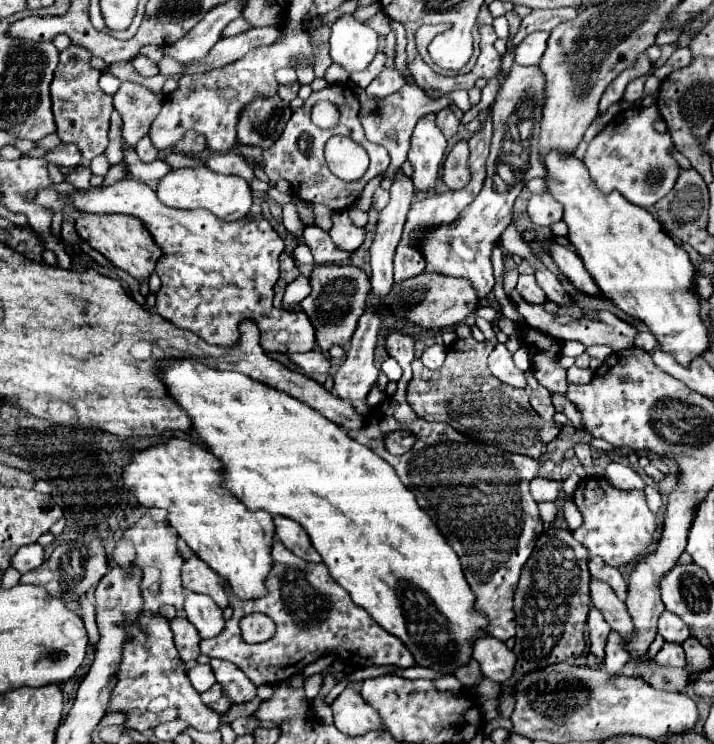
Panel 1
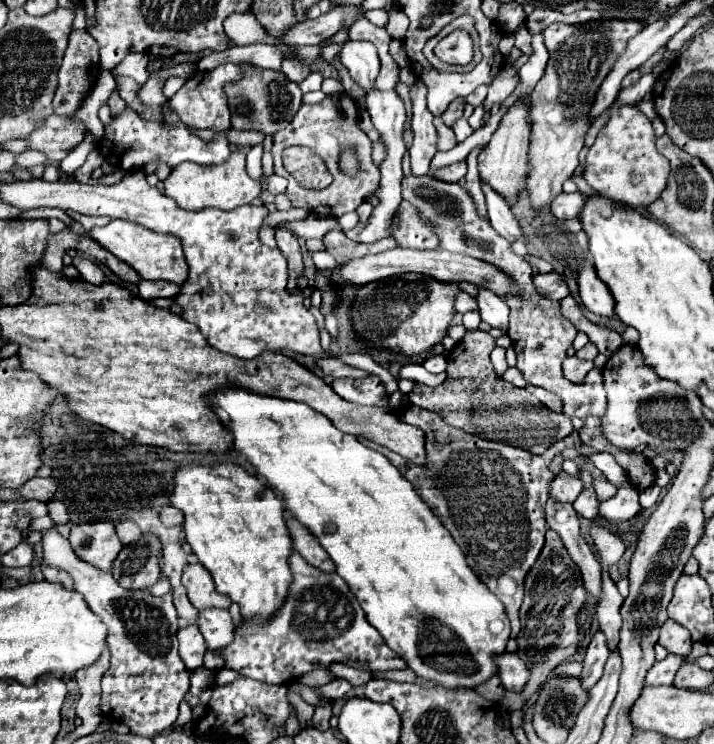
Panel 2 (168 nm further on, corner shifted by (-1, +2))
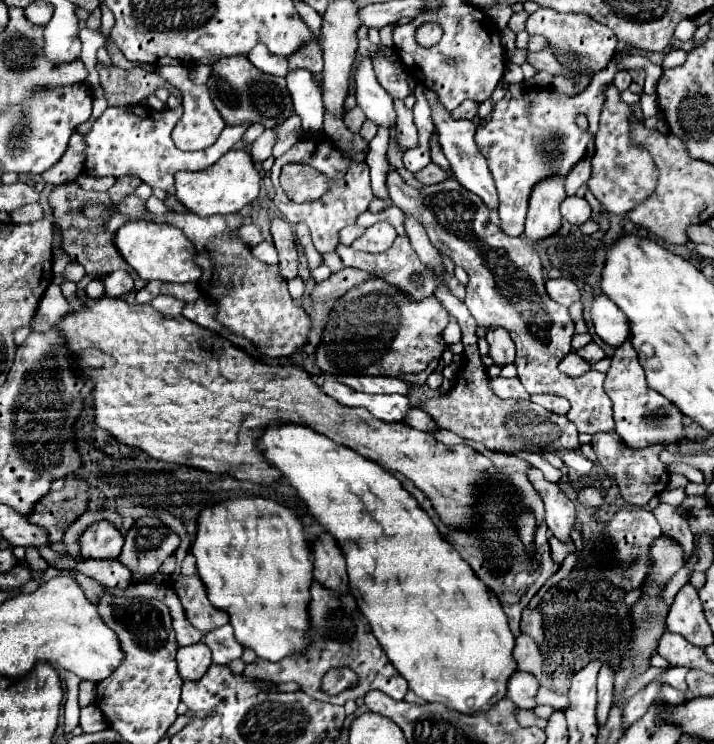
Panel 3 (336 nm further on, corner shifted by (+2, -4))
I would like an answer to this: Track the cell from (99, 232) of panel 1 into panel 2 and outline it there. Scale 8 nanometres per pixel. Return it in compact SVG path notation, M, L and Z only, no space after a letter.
M112 220L108 226L92 228L90 236L96 242L100 242L106 250L110 250L116 258L120 258L122 262L132 266L140 274L140 278L146 278L146 280L162 278L162 280L176 282L176 284L186 282L188 264L182 254L182 244L180 244L178 236L150 232L148 228L142 228L140 224L126 222L126 220Z

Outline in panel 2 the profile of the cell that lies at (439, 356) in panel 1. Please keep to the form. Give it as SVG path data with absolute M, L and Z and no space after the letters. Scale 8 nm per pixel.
M432 356L424 362L424 368L432 374L440 374L440 372L446 370L446 358L444 356Z

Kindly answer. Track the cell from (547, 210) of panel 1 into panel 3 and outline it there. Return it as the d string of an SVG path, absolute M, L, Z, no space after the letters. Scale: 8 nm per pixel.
M569 196L563 200L561 204L561 216L563 220L571 222L571 224L583 224L591 218L591 206L585 198L577 198L577 196Z

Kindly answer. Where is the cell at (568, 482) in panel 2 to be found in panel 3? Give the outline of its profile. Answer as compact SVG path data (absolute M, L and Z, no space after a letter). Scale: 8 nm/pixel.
M585 486L585 488L581 488L577 492L577 500L581 504L585 504L585 506L601 506L603 494L597 488L593 488L593 486Z

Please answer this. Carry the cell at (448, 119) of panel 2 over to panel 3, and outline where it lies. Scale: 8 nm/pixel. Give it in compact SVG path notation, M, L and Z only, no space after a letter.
M465 100L461 106L457 106L457 108L451 112L451 118L465 118L465 120L471 120L475 114L477 114L477 102Z

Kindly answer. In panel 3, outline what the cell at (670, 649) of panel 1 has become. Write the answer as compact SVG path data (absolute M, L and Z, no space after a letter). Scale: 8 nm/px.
M653 680L653 682L649 682L643 690L639 690L633 698L627 700L627 704L625 704L625 708L623 708L623 726L625 726L625 728L631 726L633 722L637 722L637 720L649 710L651 702L653 702L653 700L659 696L659 692L661 692L661 686L663 686L663 682Z

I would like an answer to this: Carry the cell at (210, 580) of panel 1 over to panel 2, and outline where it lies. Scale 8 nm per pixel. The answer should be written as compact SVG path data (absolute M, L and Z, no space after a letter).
M188 564L182 572L182 584L196 610L202 608L230 608L232 600L216 592L210 572L202 564Z

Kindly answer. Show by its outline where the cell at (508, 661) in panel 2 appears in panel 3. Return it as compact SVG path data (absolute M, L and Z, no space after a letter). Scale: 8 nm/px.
M515 670L507 682L507 698L515 702L517 708L531 710L535 708L535 694L537 694L537 678L529 672Z

